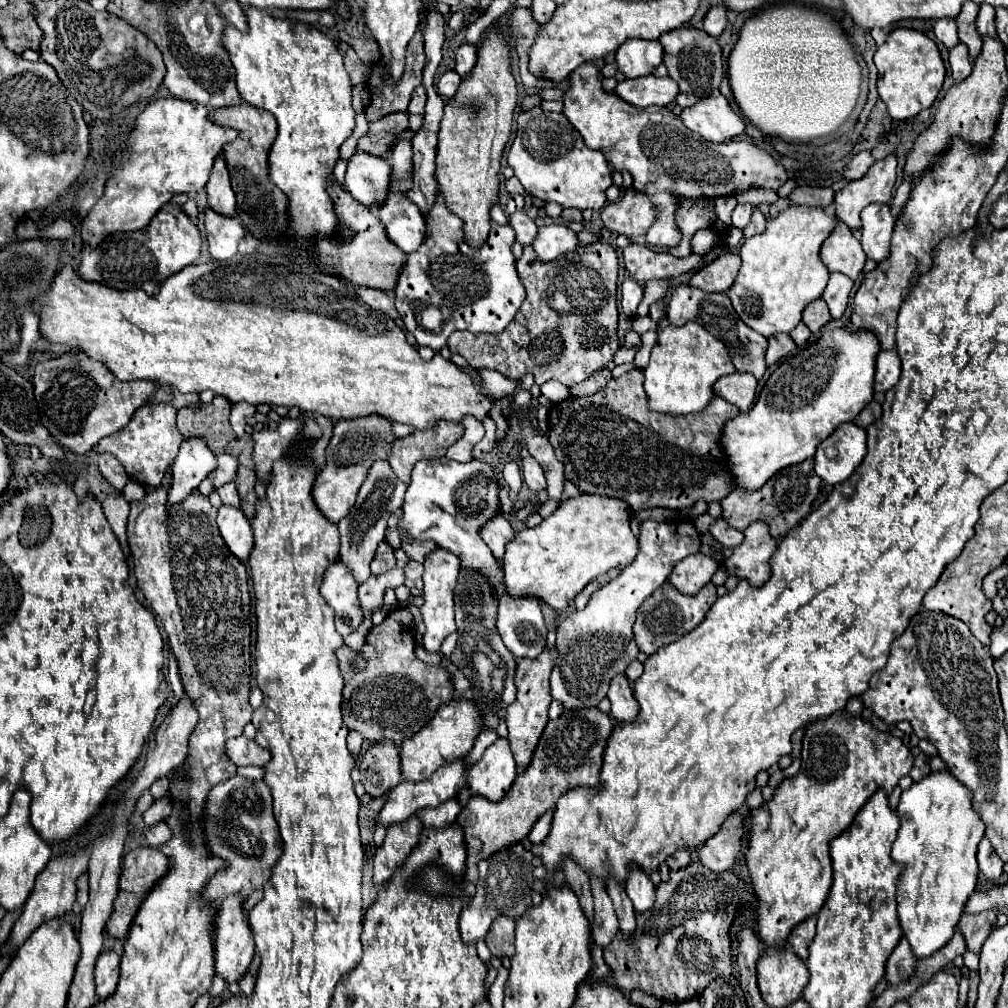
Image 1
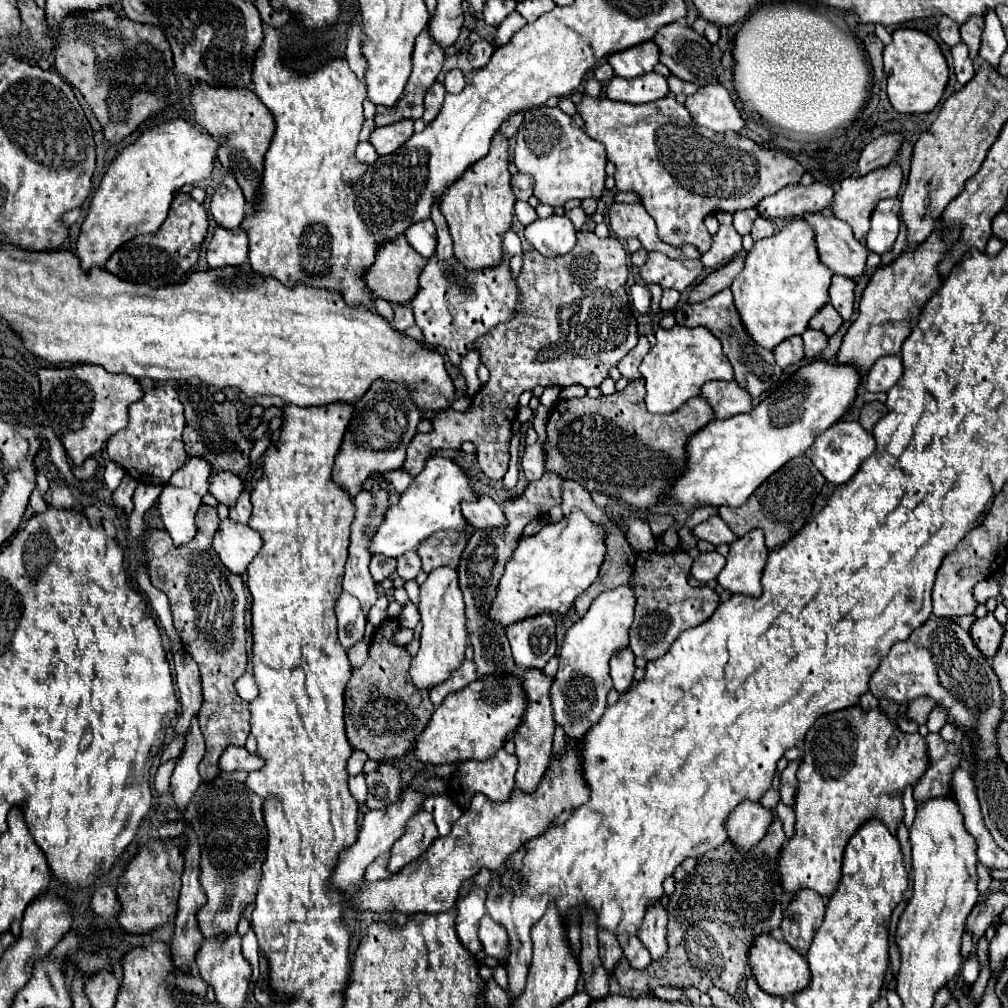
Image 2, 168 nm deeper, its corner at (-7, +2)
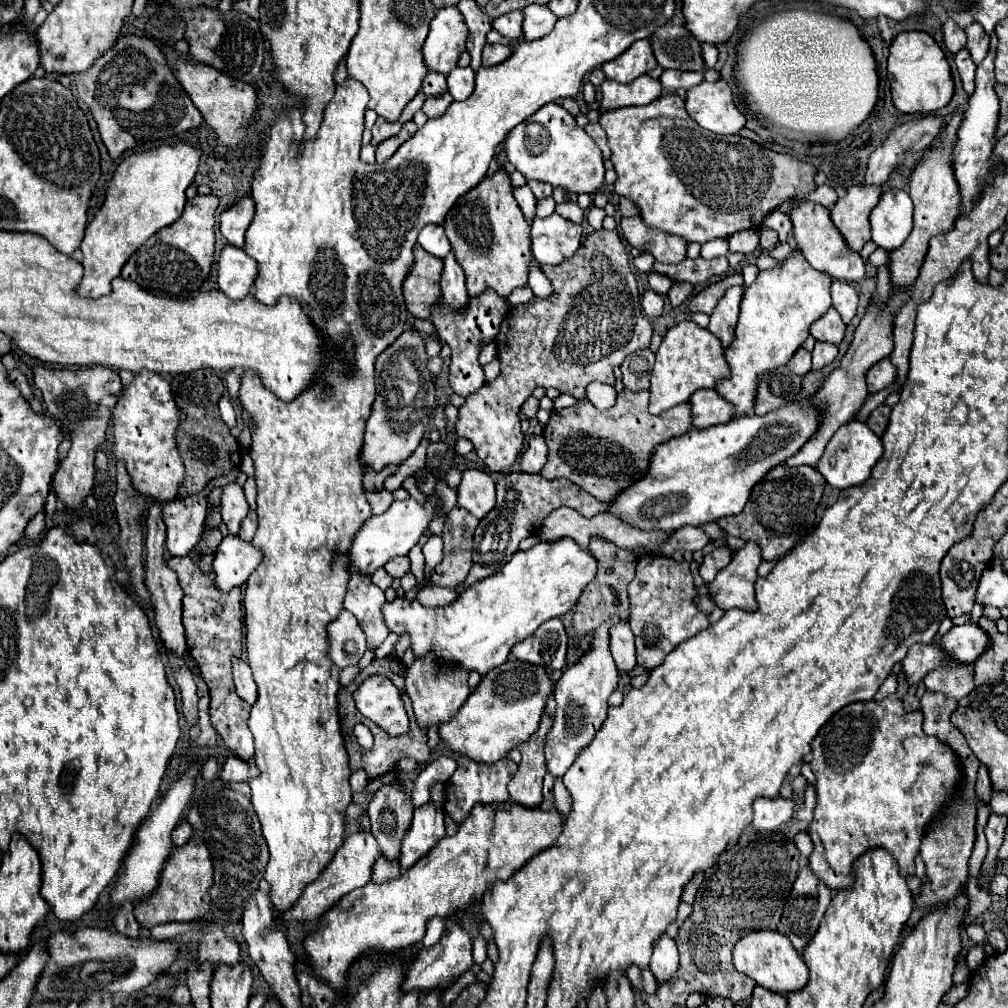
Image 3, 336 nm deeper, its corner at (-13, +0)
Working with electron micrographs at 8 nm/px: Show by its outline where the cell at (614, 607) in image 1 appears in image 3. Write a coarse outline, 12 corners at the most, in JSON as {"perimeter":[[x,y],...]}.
{"perimeter":[[608,629],[564,671],[544,743],[546,769],[562,777],[592,741],[618,687]]}

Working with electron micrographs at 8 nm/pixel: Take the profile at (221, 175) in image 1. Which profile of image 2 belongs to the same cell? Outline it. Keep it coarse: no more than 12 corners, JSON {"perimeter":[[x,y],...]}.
{"perimeter":[[234,175],[214,189],[210,213],[224,229],[238,229],[246,201]]}

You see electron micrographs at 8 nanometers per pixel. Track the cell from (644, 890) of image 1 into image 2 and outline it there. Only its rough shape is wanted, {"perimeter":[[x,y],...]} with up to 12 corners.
{"perimeter":[[648,909],[638,937],[660,959],[668,949],[666,911]]}

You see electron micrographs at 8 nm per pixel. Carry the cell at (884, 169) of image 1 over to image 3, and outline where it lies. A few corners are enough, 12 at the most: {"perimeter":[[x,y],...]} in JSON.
{"perimeter":[[852,185],[830,211],[852,251],[870,241],[880,187]]}

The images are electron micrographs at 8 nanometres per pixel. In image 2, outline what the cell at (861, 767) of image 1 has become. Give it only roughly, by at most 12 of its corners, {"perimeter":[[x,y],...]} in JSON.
{"perimeter":[[880,709],[822,715],[796,773],[784,893],[828,899],[870,817],[896,833],[928,755]]}

